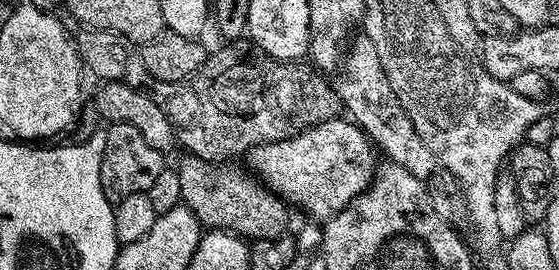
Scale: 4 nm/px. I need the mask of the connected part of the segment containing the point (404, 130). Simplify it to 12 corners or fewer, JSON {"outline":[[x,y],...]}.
{"outline":[[364,33],[336,81],[386,157],[428,181],[438,164]]}

